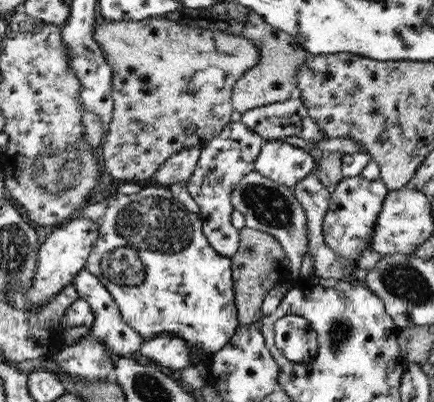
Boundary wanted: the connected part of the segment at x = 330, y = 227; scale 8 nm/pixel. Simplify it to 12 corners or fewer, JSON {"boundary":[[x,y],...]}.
{"boundary":[[361,175],[331,188],[322,234],[358,265],[388,188]]}

